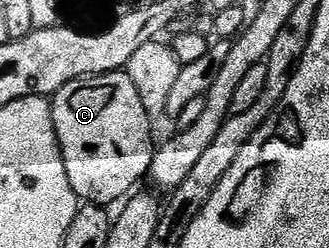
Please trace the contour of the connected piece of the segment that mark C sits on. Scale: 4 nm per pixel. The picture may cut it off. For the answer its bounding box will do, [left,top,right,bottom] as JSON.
[51,72,157,207]

